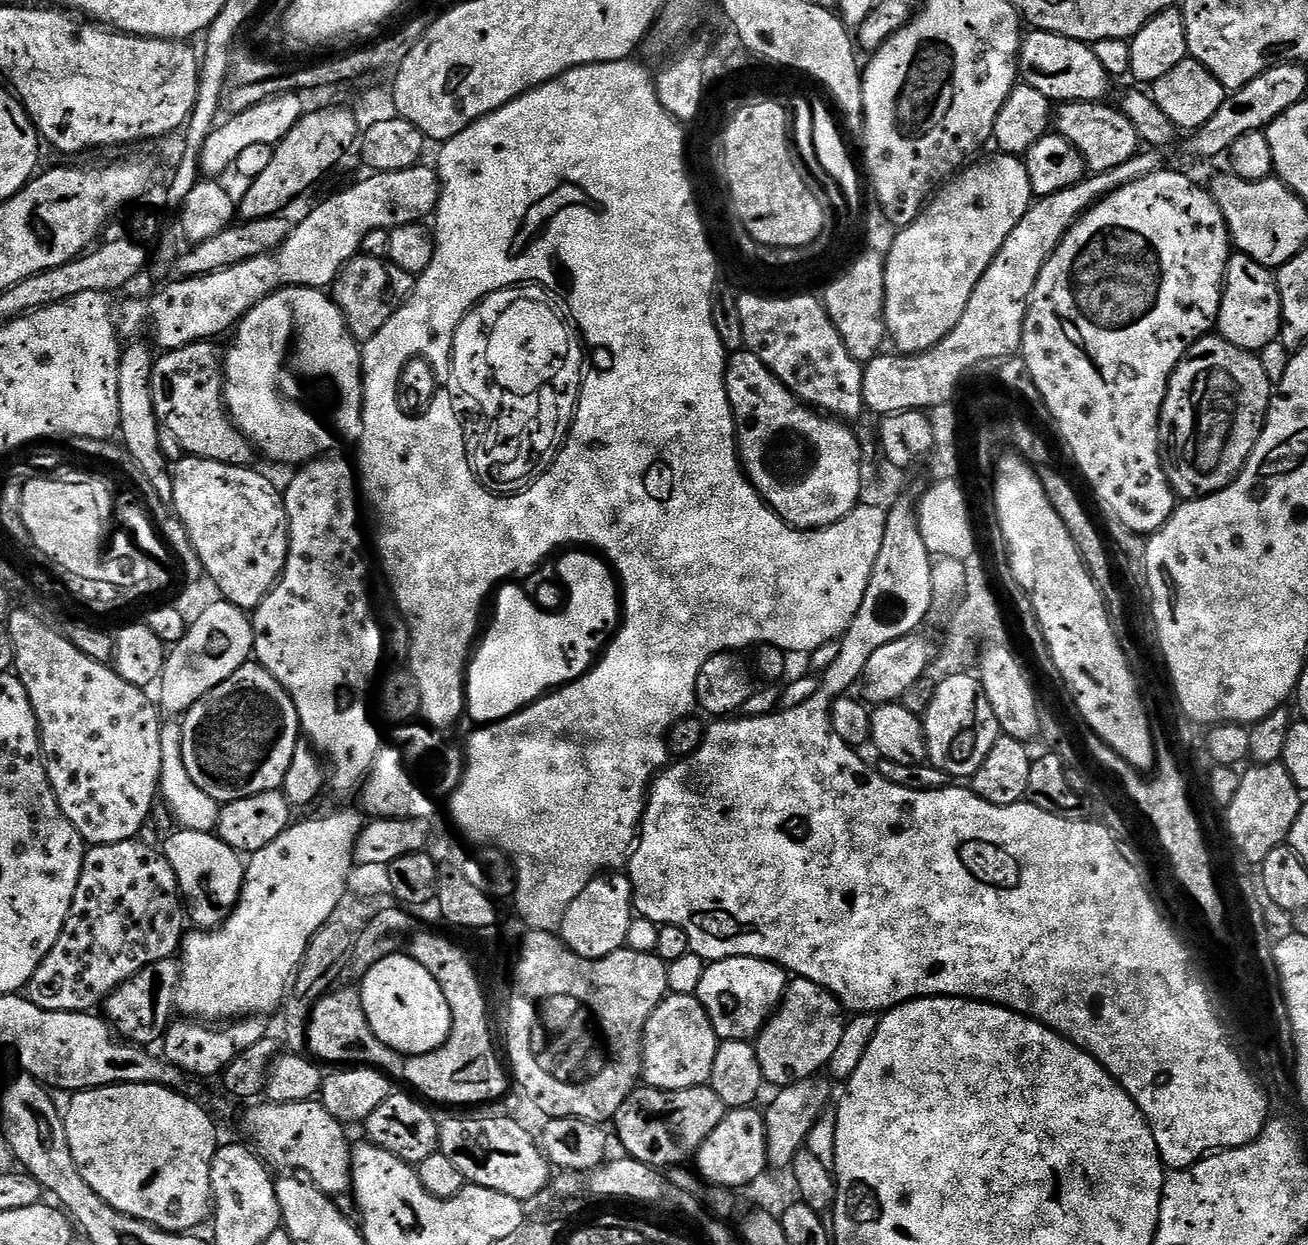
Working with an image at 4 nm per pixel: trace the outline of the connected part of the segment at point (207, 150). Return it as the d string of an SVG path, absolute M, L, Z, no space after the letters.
M283 92L281 96L266 98L266 102L258 102L245 112L237 112L229 115L228 121L217 123L212 132L205 140L200 154L200 167L209 177L219 177L219 172L224 172L235 165L238 154L246 150L246 146L254 144L271 144L276 146L287 135L288 131L295 126L297 121L306 112L303 100L297 93Z

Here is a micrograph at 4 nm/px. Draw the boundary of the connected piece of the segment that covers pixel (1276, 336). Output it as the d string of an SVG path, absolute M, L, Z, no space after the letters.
M1243 254L1229 255L1220 293L1218 332L1226 342L1257 354L1280 339L1280 291L1273 269L1264 268Z

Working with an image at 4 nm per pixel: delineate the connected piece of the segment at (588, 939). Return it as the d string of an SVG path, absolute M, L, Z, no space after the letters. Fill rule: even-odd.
M609 870L596 876L586 890L566 906L558 935L574 954L587 960L601 960L625 947L626 933L633 919L632 880L623 871Z

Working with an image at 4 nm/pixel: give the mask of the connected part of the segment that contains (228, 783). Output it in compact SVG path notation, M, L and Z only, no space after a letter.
M255 662L243 664L241 668L234 670L234 674L230 674L230 678L226 678L226 682L214 686L214 690L210 690L201 700L194 702L191 708L183 713L182 723L180 724L180 753L182 754L182 762L186 766L186 774L194 782L194 786L198 786L198 790L206 790L206 794L210 794L210 798L214 798L216 803L221 806L242 798L250 798L254 794L275 792L283 789L286 770L292 757L291 747L280 748L280 735L284 732L284 704L286 708L284 687L262 665Z

